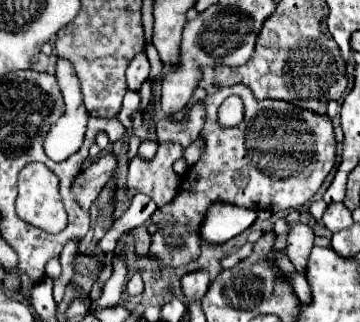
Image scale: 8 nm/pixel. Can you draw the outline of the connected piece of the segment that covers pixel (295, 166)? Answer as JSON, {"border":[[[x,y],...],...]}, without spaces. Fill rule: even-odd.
{"border":[[[244,85],[220,87],[216,93],[206,95],[202,103],[206,107],[206,123],[200,131],[204,153],[186,169],[170,205],[156,209],[152,215],[152,223],[158,225],[158,231],[152,235],[150,257],[164,267],[182,267],[200,257],[200,225],[212,203],[222,201],[252,211],[268,209],[272,213],[296,209],[314,197],[336,163],[336,141],[328,115],[312,115],[284,101],[256,101]],[[228,95],[238,95],[244,103],[244,121],[234,129],[224,129],[216,123],[216,111]],[[164,231],[182,237],[186,245],[178,251],[170,251],[164,245],[170,233]]]}

